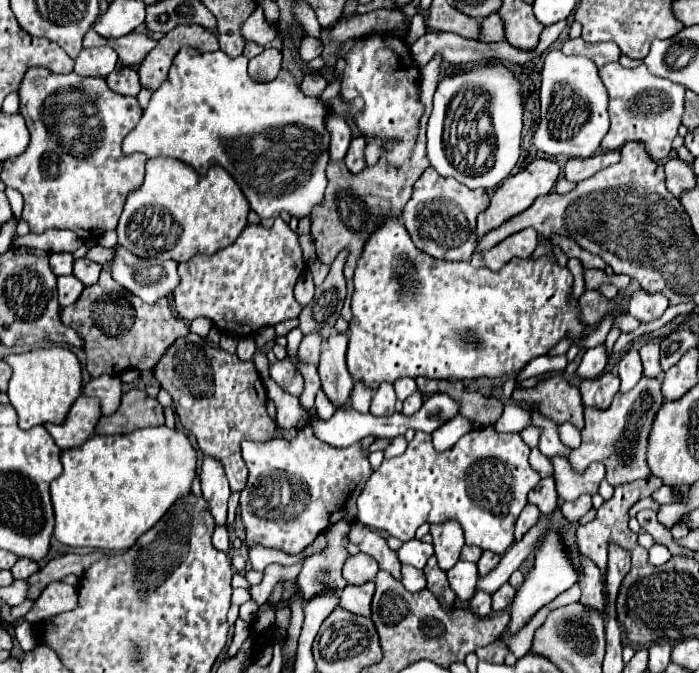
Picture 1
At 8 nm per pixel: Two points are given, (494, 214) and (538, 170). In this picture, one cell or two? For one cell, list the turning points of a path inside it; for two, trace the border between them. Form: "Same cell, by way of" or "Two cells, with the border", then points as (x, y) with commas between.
Same cell, by way of (514, 189), (537, 174)

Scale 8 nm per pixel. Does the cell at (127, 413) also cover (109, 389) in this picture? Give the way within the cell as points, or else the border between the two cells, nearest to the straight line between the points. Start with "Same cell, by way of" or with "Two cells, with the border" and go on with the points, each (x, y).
Two cells, with the border (102, 416), (113, 416), (113, 413), (116, 413), (117, 409), (120, 407), (121, 399), (124, 394)

